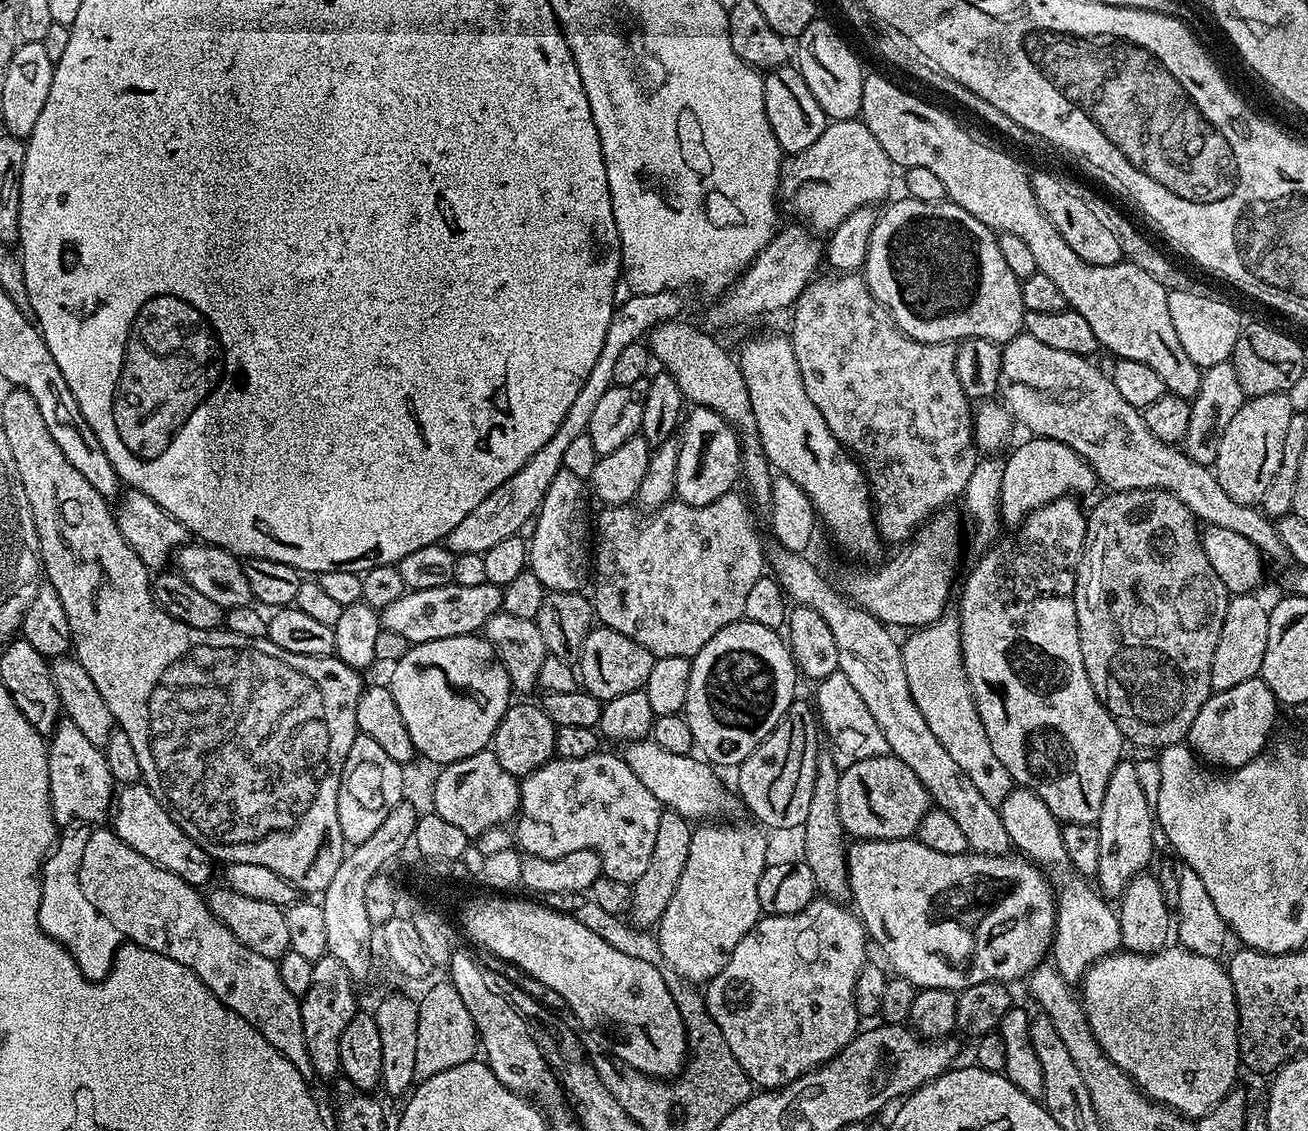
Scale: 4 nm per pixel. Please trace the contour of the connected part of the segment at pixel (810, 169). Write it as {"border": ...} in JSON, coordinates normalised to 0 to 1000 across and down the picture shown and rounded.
{"border":[[[658,105],[638,106],[633,110],[622,129],[603,137],[597,144],[596,172],[599,176],[599,173],[602,176],[602,184],[609,190],[606,192],[614,195],[622,206],[635,207],[650,189],[653,189],[657,184],[669,181],[669,177],[674,176],[681,168],[682,151],[682,141]]]}

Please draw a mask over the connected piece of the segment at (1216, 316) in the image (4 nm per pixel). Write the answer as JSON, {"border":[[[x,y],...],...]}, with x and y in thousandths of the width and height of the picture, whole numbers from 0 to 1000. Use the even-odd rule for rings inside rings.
{"border":[[[914,256],[894,257],[893,270],[894,285],[898,285],[898,293],[901,294],[901,302],[904,302],[904,309],[910,313],[911,319],[918,327],[941,319],[950,289],[948,276],[943,270],[938,269],[930,262],[920,262]]]}

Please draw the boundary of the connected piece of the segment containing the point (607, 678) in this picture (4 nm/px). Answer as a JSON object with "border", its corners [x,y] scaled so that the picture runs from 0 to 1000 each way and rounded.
{"border":[[[456,553],[448,561],[448,568],[445,568],[442,581],[442,601],[446,611],[454,614],[454,617],[459,621],[464,621],[476,617],[476,614],[490,611],[494,599],[497,599],[497,592],[500,592],[501,584],[498,576],[485,568],[485,564],[479,564],[479,561],[472,561],[472,557],[469,555]]]}

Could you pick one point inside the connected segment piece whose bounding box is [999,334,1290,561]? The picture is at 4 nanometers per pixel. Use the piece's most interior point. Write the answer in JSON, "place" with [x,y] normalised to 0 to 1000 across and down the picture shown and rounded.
{"place":[813,351]}

